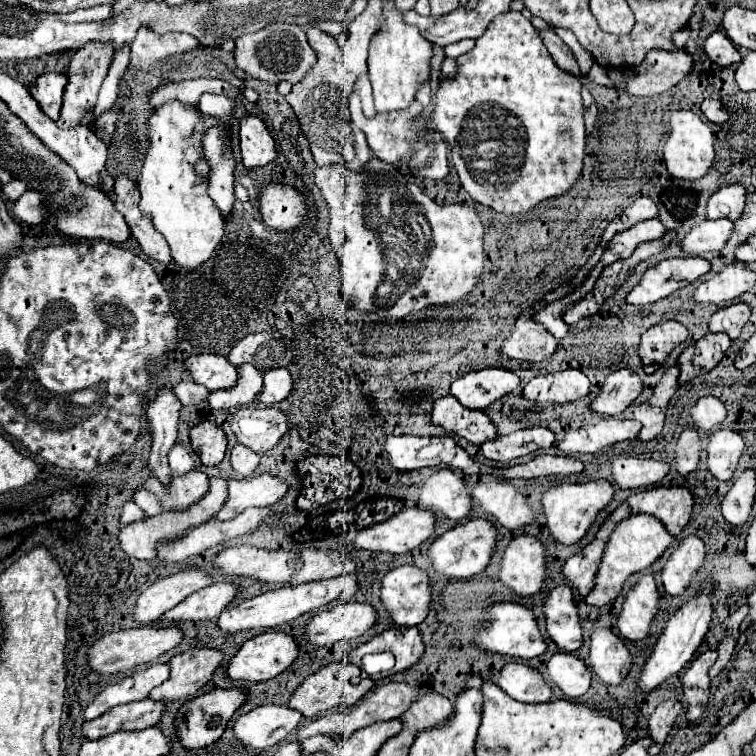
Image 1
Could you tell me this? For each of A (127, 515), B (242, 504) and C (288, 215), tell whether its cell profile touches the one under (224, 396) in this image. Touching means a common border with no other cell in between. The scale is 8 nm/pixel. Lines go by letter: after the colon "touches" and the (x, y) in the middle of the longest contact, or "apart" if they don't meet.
A: apart
B: apart
C: apart

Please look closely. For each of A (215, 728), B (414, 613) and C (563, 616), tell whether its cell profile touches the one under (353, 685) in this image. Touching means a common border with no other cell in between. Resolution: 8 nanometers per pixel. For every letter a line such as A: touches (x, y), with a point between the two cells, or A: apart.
A: apart
B: apart
C: apart

